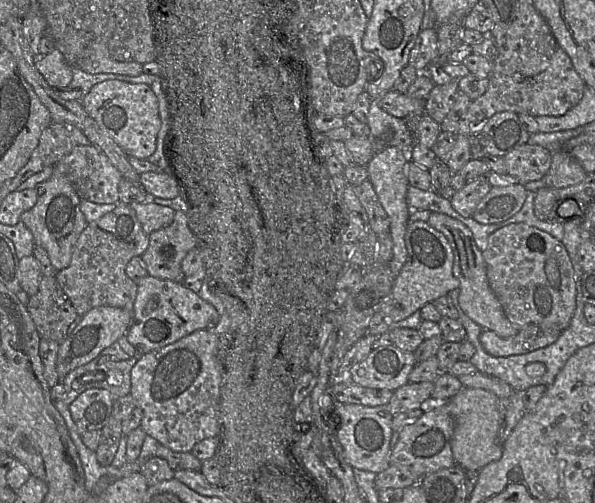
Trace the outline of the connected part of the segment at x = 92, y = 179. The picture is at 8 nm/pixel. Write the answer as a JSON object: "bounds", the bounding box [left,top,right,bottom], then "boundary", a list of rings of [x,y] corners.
{"bounds":[54,145,122,204],"boundary":[[[77,145],[54,166],[72,184],[80,199],[97,204],[119,203],[119,184],[122,174],[95,145]]]}

